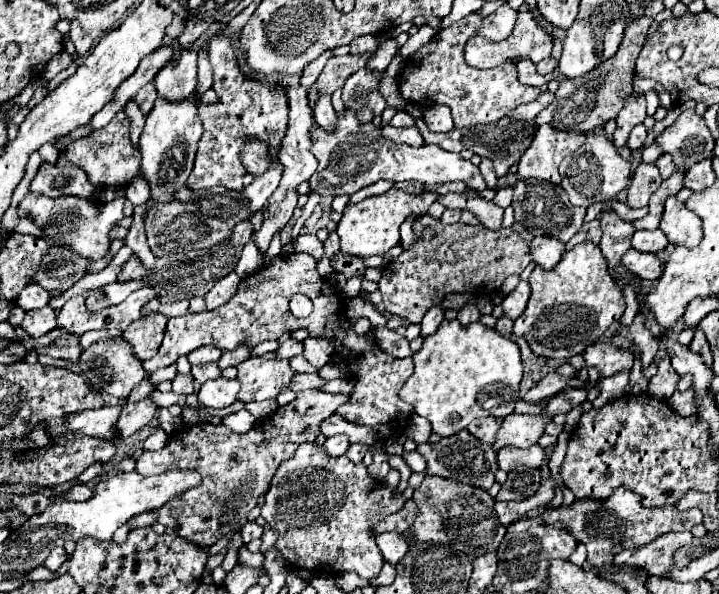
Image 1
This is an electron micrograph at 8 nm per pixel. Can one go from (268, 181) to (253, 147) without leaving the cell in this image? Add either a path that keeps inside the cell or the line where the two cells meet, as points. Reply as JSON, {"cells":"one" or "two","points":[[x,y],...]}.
{"cells":"two","points":[[255,178],[258,175],[261,175],[267,169],[267,164],[269,161],[269,155],[267,150],[268,144]]}

